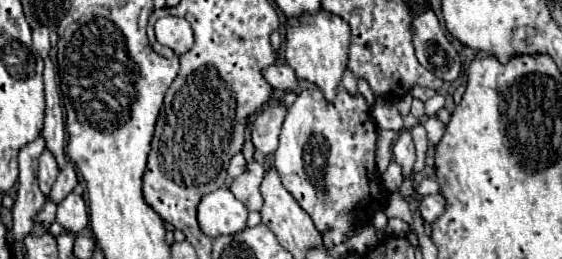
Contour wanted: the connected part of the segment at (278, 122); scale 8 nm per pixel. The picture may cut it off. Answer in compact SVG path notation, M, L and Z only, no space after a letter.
M275 103L273 107L269 107L267 111L261 111L253 117L253 129L251 129L251 139L255 149L259 149L265 155L273 155L277 149L277 137L283 125L283 117L285 117L285 107L279 103Z

